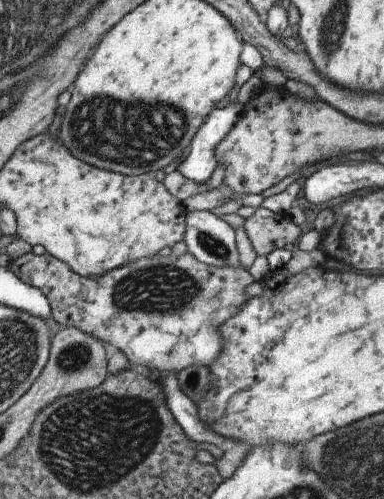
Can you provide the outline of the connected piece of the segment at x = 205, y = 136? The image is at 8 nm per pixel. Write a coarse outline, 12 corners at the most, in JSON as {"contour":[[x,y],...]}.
{"contour":[[238,64],[233,89],[198,125],[176,171],[204,183],[215,168],[214,146],[243,106],[234,103],[253,71]]}

